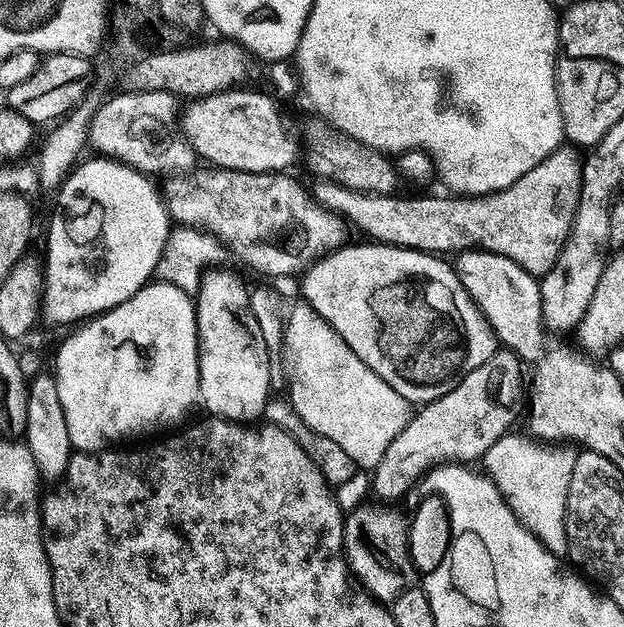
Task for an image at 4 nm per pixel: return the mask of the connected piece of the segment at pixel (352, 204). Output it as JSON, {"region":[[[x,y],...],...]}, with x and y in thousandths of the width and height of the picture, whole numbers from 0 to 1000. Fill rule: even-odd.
{"region":[[[901,231],[886,241],[869,260],[861,263],[857,270],[851,270],[851,276],[841,276],[838,282],[832,282],[832,289],[825,289],[813,301],[804,305],[788,305],[785,311],[761,311],[756,314],[734,314],[736,317],[704,317],[697,311],[681,311],[676,317],[636,317],[635,309],[628,311],[595,311],[588,305],[571,305],[561,298],[553,298],[546,292],[535,289],[508,289],[502,301],[498,298],[500,316],[508,321],[516,330],[526,337],[532,337],[535,341],[545,344],[553,351],[554,357],[574,362],[580,368],[580,376],[590,378],[593,383],[607,388],[625,388],[630,394],[657,394],[662,400],[686,400],[689,404],[713,404],[707,400],[720,400],[724,394],[731,397],[764,397],[772,400],[787,400],[795,407],[806,407],[814,413],[825,416],[833,423],[838,431],[846,432],[849,439],[856,442],[865,442],[875,439],[880,431],[889,423],[889,416],[896,410],[896,404],[902,397],[902,391],[909,384],[912,376],[912,367],[918,357],[918,348],[921,346],[921,333],[925,332],[925,322],[928,321],[928,308],[931,306],[931,262],[933,255],[925,254],[926,242],[920,239],[917,233]]]}

